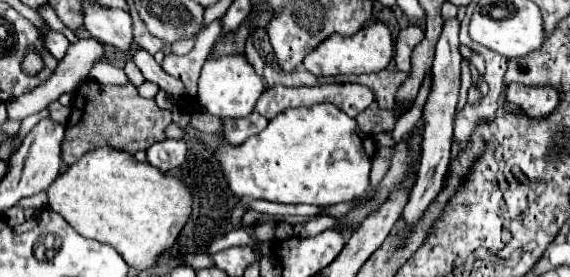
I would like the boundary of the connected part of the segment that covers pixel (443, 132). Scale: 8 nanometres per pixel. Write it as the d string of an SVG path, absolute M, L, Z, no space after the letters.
M456 17L446 19L444 25L442 25L440 39L436 43L436 57L434 57L434 65L432 65L434 81L432 81L428 101L424 105L424 115L422 115L422 119L424 119L424 143L422 143L418 179L416 179L414 189L412 189L410 201L408 201L408 205L404 207L404 213L402 213L402 217L406 219L408 225L414 225L422 217L424 209L430 205L430 201L440 191L442 179L448 171L450 147L452 147L452 129L454 129L454 113L456 113L458 89L460 89L460 63L462 63L462 55L458 51L458 47L460 47L458 31L460 31L460 21Z

